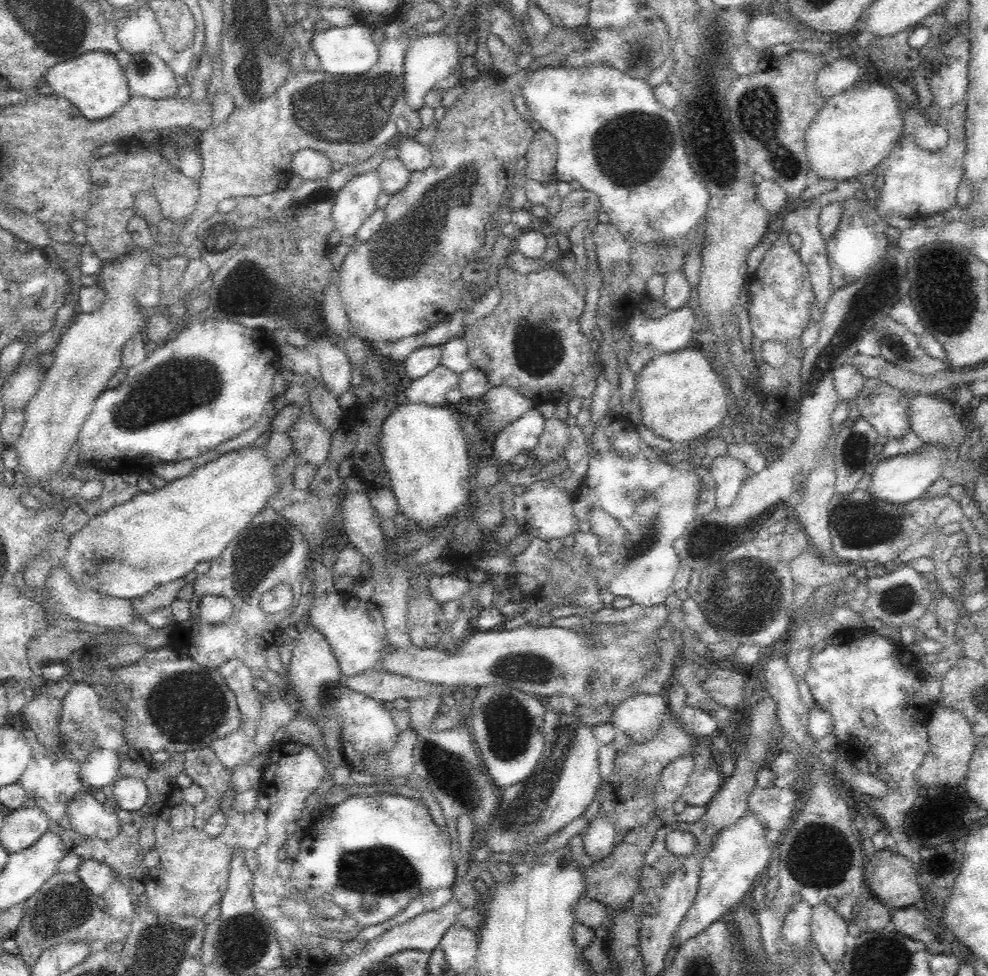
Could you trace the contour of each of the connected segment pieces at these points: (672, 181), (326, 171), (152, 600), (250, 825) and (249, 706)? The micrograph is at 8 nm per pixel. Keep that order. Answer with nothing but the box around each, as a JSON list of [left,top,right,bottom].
[[522,64,712,244],[290,150,332,180],[130,578,188,618],[142,806,268,916],[218,660,268,740]]

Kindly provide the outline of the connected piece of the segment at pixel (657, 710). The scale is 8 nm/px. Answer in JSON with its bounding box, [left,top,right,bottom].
[612,692,668,744]

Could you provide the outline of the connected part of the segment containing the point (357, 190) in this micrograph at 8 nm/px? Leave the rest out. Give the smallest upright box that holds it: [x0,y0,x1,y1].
[332,170,382,236]

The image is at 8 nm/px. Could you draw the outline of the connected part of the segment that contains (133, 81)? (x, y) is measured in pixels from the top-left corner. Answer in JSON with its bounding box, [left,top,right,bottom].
[126,54,178,100]

